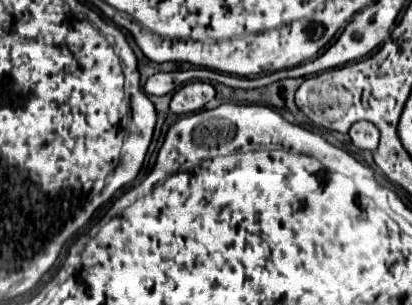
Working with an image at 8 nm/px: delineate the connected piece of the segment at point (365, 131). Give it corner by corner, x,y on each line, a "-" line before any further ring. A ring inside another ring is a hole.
355,122
351,128
349,128
349,136
351,136
351,142
361,148
361,150
375,150
377,144
379,144
379,130
371,124
371,122

